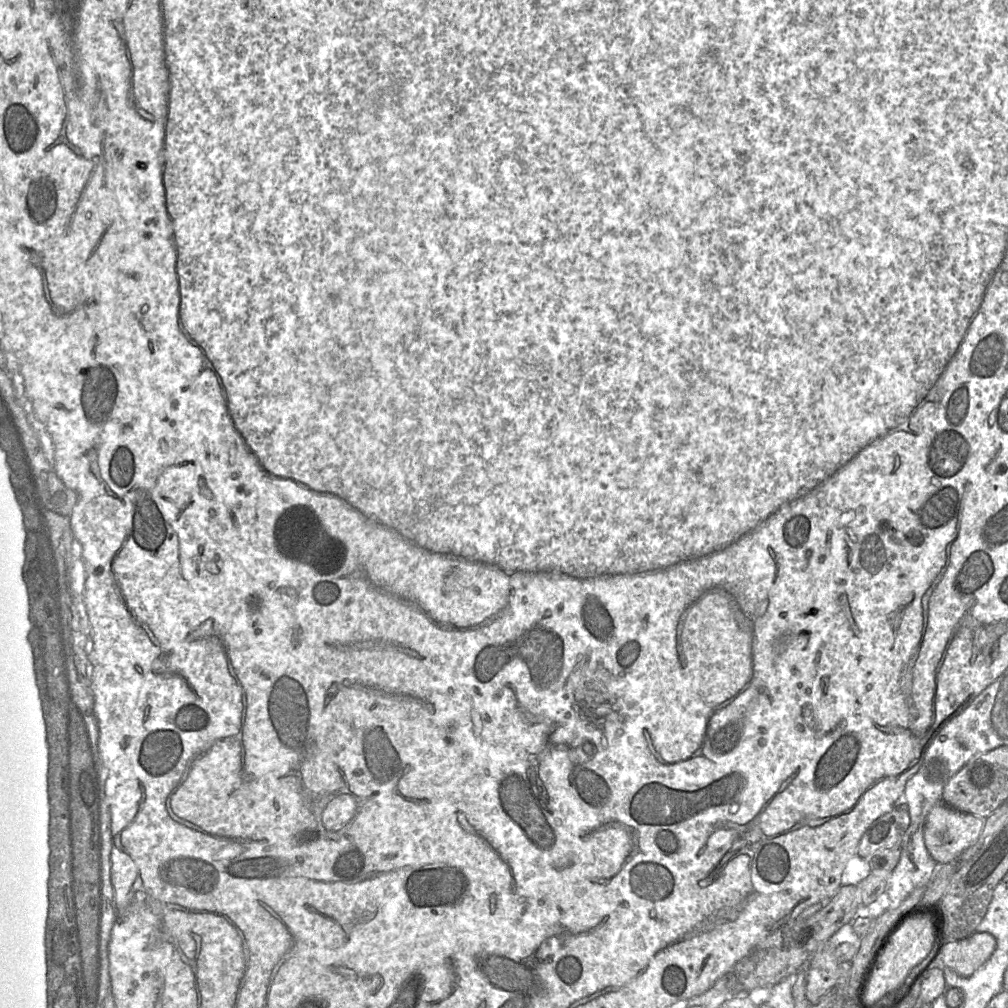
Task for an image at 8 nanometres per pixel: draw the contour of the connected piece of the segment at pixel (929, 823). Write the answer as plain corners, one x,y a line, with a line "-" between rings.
942,802
926,818
924,843
938,864
946,864
978,841
984,825
985,819
959,812

